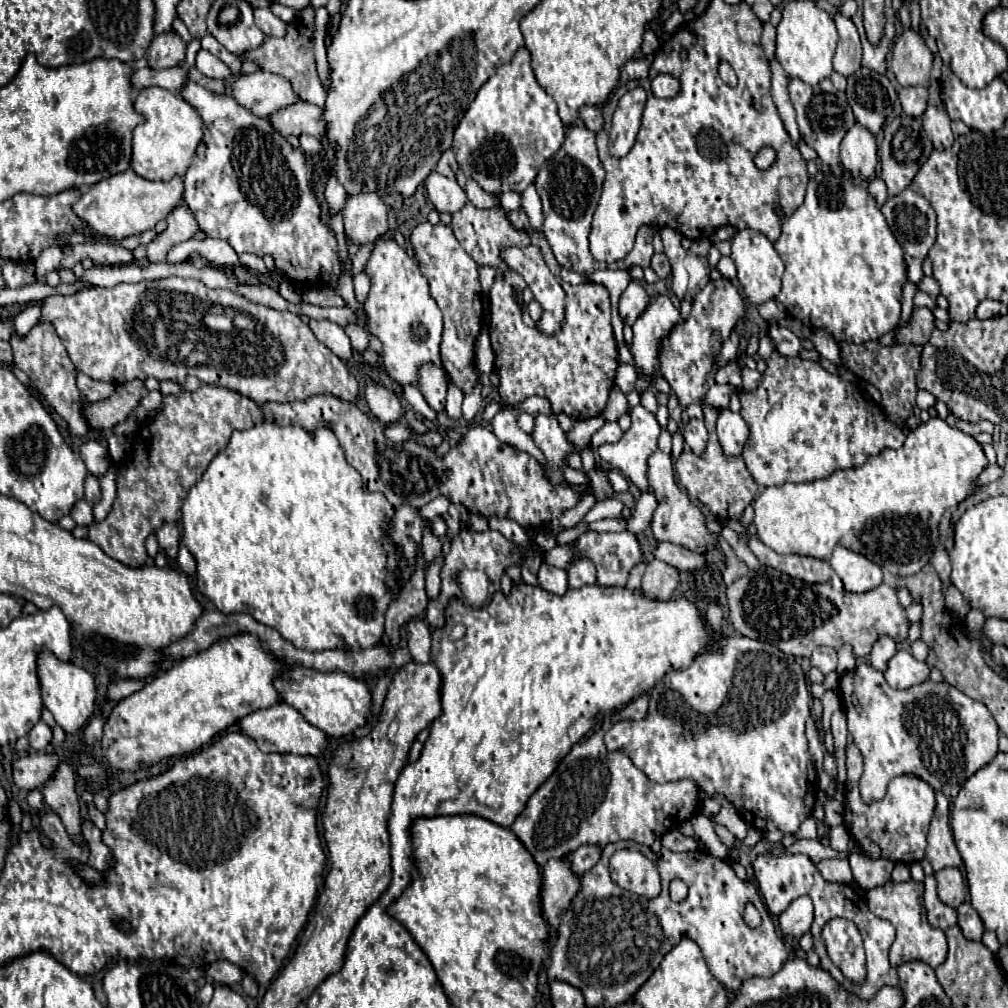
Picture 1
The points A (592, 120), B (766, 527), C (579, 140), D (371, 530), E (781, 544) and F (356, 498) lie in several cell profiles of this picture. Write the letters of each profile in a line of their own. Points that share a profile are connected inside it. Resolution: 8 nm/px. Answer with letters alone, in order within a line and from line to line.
A
B E
C
D F

